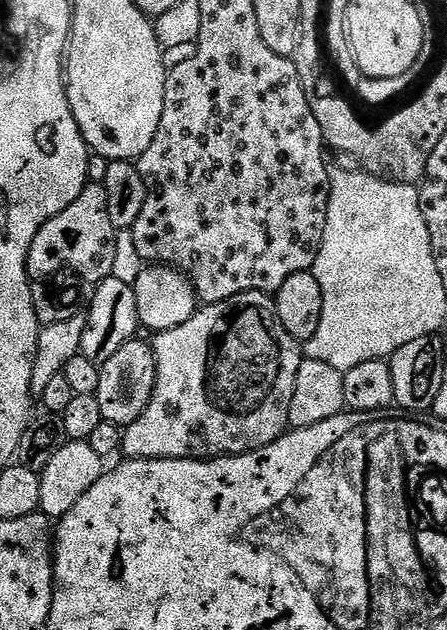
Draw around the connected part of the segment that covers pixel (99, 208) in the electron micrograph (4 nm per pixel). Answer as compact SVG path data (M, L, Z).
M88 184L64 212L48 220L40 228L30 249L31 275L53 276L67 270L87 280L101 280L113 275L118 255L119 227L114 227L112 199L105 185Z

